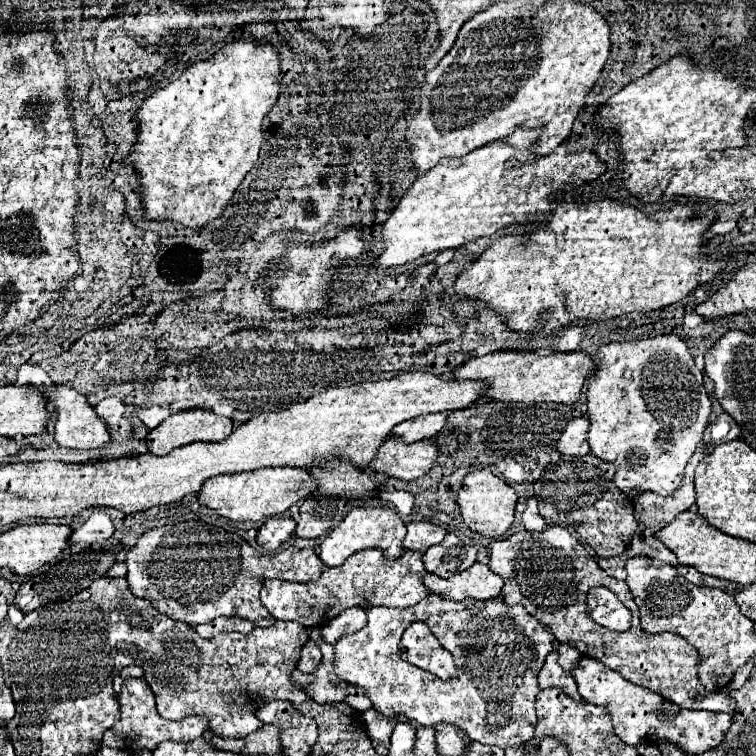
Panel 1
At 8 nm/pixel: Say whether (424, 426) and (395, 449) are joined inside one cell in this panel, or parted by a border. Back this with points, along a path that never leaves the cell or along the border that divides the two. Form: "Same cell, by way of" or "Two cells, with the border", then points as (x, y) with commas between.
Two cells, with the border (390, 435), (397, 437), (397, 439), (403, 440), (404, 442), (406, 442), (406, 444), (413, 444), (414, 442), (419, 442), (422, 440), (433, 439)

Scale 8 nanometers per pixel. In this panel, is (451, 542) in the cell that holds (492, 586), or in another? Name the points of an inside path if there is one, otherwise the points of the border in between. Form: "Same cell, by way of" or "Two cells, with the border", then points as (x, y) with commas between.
Two cells, with the border (427, 571), (438, 575), (440, 578), (448, 579), (465, 572), (477, 562)

